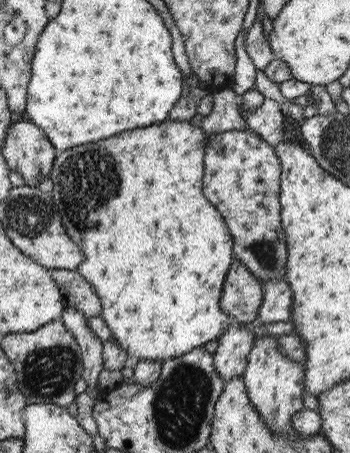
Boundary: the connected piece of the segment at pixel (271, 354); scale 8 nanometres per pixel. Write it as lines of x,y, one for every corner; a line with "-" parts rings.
274,335
254,337
242,379
248,399
261,422
277,434
300,437
303,434
291,427
291,418
298,410
304,408
301,399
304,390
304,368
300,362
292,361
278,349
276,337

